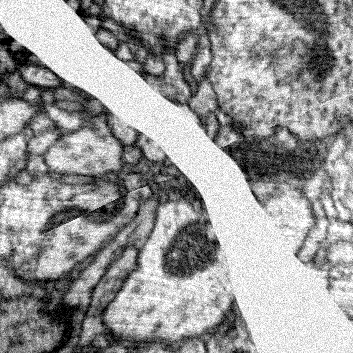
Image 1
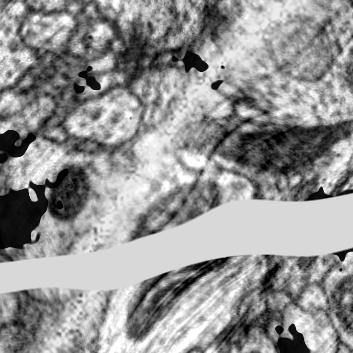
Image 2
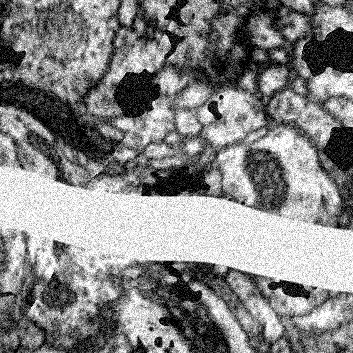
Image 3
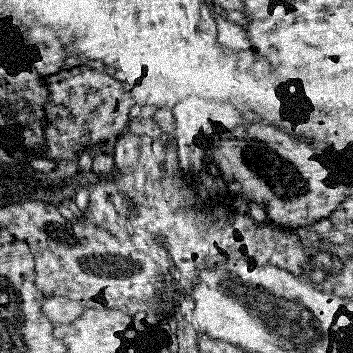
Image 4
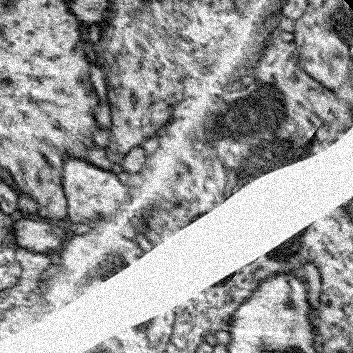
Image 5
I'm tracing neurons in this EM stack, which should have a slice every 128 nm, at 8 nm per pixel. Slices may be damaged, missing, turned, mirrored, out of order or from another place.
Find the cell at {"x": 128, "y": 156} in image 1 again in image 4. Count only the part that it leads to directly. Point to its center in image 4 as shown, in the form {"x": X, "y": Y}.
{"x": 164, "y": 118}

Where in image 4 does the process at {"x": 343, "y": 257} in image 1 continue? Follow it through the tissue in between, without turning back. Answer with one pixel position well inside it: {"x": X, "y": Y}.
{"x": 61, "y": 312}

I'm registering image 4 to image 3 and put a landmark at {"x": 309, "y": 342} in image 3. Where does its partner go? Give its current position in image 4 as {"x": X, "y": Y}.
{"x": 348, "y": 238}

